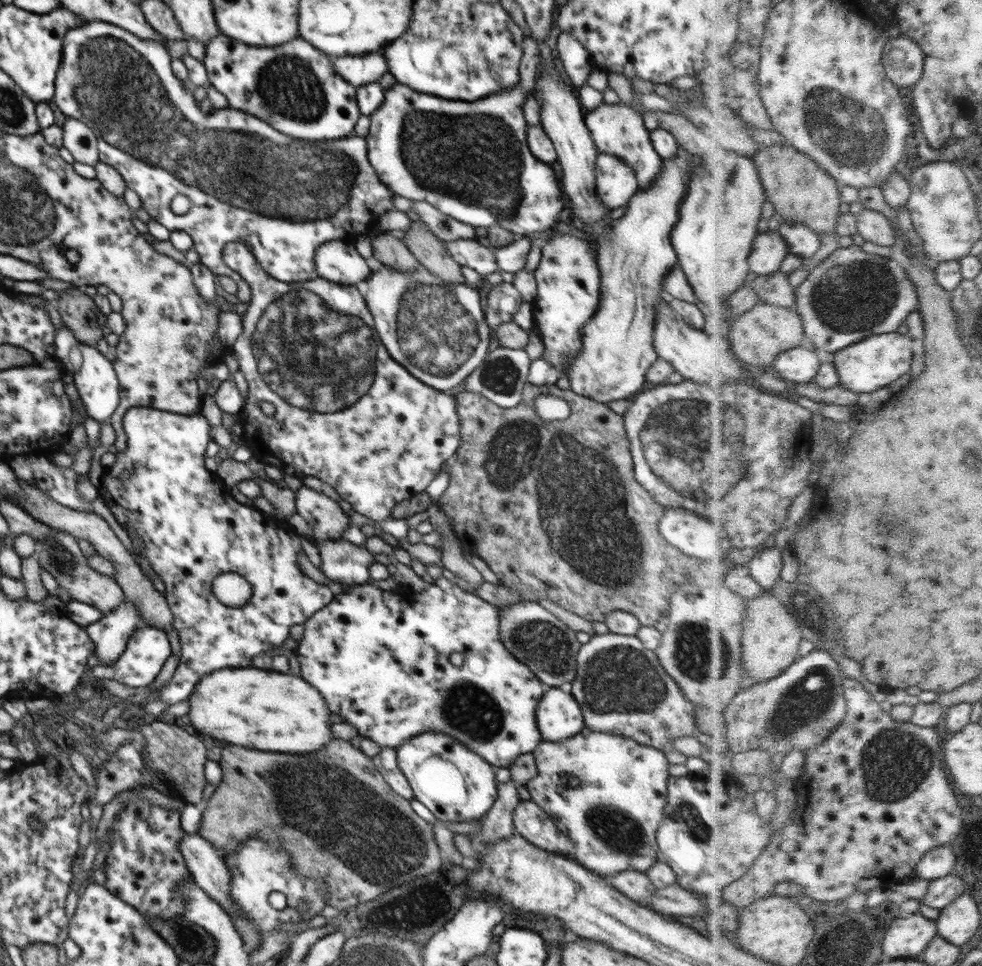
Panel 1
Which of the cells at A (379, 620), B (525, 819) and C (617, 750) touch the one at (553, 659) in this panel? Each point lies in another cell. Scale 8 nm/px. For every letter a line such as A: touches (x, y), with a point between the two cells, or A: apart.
A: touches (514, 655)
B: apart
C: apart

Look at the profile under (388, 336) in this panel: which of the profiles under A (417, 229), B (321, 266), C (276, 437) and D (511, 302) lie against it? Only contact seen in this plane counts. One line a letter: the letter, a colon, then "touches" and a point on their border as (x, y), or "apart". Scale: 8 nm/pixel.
A: touches (441, 278)
B: touches (367, 276)
C: touches (389, 352)
D: touches (486, 321)

